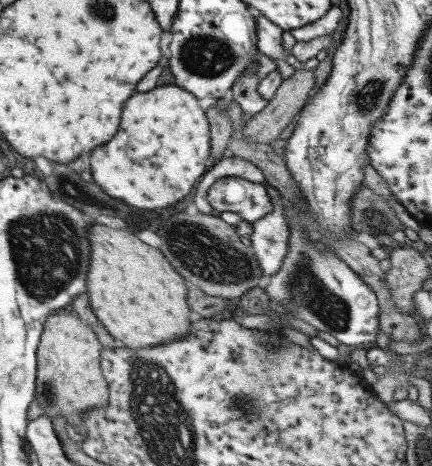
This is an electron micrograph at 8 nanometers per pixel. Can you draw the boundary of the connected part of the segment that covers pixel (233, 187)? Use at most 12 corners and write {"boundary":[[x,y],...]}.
{"boundary":[[235,176],[215,180],[213,209],[254,223],[273,210],[264,183]]}

